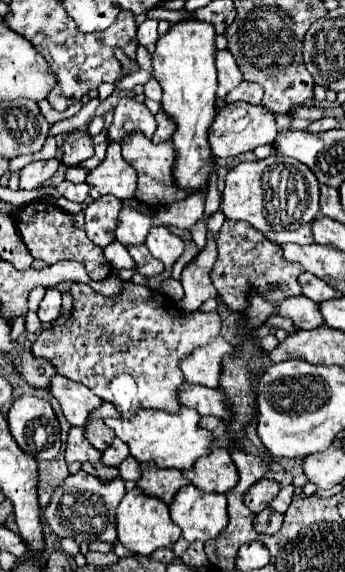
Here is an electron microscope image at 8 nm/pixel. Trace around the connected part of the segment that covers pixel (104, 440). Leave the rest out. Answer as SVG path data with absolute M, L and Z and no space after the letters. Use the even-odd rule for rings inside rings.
M104 403L98 411L94 411L94 415L90 417L90 427L86 427L86 439L98 449L98 451L106 451L110 447L110 443L114 441L114 431L110 431L104 425L106 417L120 417L120 413L116 411L116 407L112 403Z

